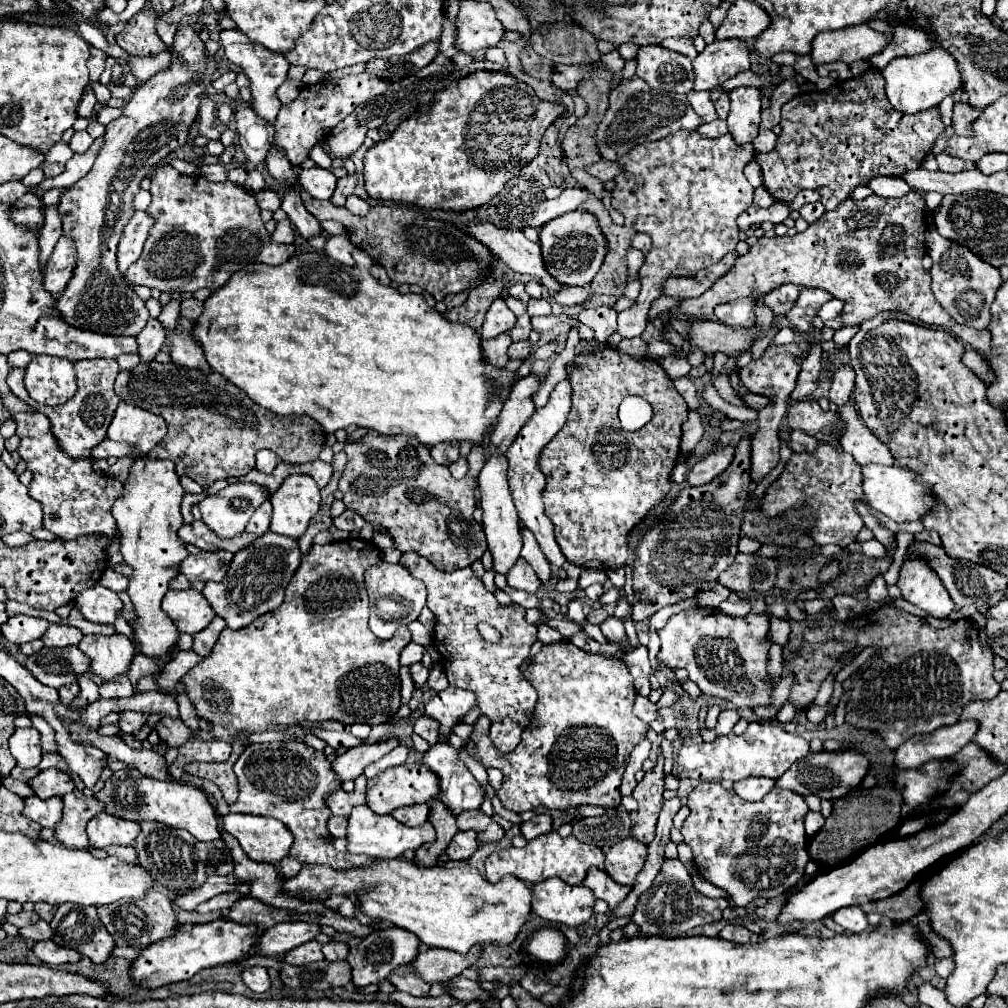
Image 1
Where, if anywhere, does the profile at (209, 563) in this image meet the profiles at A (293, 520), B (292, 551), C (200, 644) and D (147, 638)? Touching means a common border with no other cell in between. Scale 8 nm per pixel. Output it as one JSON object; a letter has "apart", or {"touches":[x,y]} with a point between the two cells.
{"A":"apart","B":{"touches":[224,574]},"C":"apart","D":{"touches":[184,558]}}

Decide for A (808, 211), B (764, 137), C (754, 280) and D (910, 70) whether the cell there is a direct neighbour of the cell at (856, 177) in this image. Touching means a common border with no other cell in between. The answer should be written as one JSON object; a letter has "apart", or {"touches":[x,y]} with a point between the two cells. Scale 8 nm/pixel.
{"A":{"touches":[822,205]},"B":{"touches":[771,149]},"C":{"touches":[838,205]},"D":{"touches":[894,107]}}

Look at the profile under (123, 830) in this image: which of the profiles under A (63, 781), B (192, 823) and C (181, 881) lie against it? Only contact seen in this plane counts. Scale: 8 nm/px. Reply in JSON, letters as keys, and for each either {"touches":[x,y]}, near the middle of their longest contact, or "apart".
{"A":"apart","B":{"touches":[121,817]},"C":{"touches":[138,833]}}

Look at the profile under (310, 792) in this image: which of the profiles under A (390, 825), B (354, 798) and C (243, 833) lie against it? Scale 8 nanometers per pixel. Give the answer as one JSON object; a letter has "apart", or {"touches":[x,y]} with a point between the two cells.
{"A":{"touches":[360,855]},"B":{"touches":[325,801]},"C":{"touches":[273,818]}}

